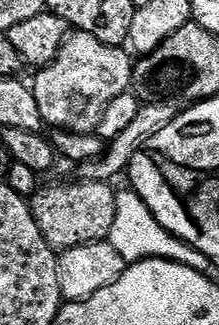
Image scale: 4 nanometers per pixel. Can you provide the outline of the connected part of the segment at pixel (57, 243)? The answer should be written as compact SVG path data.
M101 180L78 183L59 184L56 188L40 187L29 200L37 230L41 230L45 242L49 242L49 246L59 254L82 244L106 241L113 229L114 214L117 212L116 189L111 189L110 183Z

